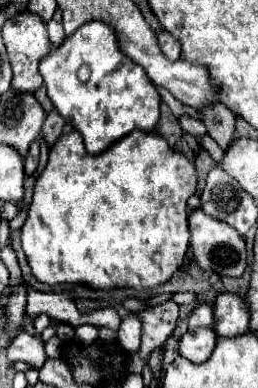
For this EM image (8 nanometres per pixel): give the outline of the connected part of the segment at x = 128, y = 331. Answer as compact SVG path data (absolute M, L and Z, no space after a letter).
M135 313L121 321L121 327L117 331L117 339L119 339L121 347L125 347L125 351L129 351L129 353L139 351L139 345L141 345L141 321L139 321L139 317Z

